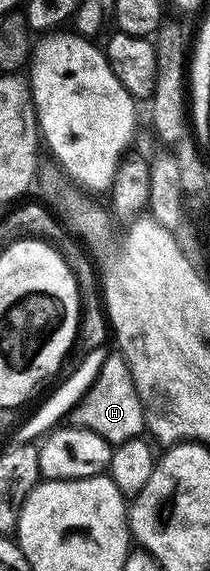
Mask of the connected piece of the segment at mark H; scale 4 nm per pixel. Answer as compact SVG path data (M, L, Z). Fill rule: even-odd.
M118 351L107 354L105 362L98 370L98 375L85 394L66 416L69 426L89 429L94 435L102 435L113 447L126 443L145 432L144 405L134 383L134 375L128 366L128 360Z

